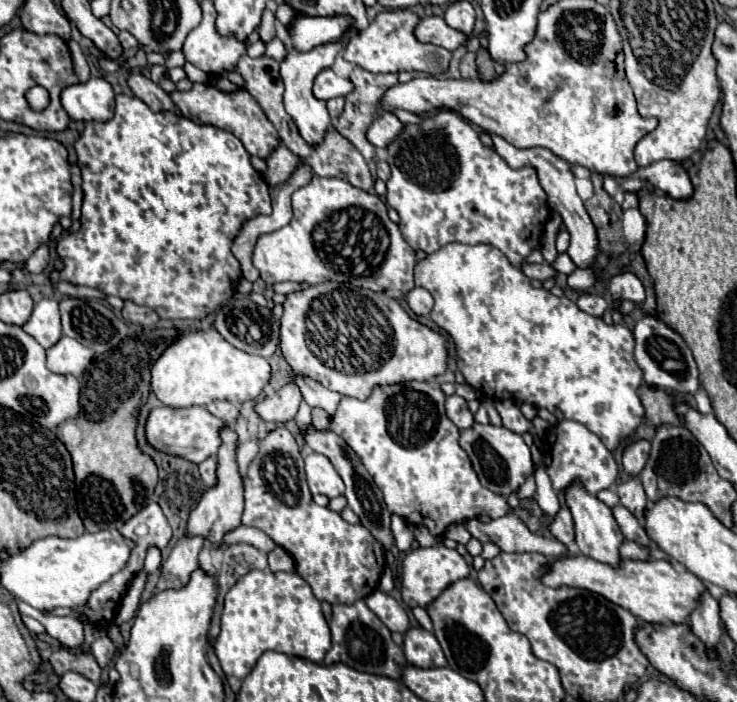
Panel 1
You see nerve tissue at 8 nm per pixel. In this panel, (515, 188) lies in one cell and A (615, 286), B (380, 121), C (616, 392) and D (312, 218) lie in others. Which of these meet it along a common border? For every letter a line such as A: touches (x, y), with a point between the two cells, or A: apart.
A: apart
B: touches (394, 137)
C: touches (478, 243)
D: touches (404, 237)

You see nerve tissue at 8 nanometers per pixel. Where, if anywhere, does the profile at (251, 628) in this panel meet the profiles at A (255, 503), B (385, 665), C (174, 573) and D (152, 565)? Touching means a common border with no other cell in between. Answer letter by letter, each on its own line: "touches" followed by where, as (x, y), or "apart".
A: touches (308, 584)
B: touches (330, 641)
C: apart
D: apart

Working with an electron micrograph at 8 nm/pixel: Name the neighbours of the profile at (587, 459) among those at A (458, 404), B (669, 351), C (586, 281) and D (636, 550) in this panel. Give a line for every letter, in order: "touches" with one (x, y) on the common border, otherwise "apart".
A: apart
B: apart
C: apart
D: apart

